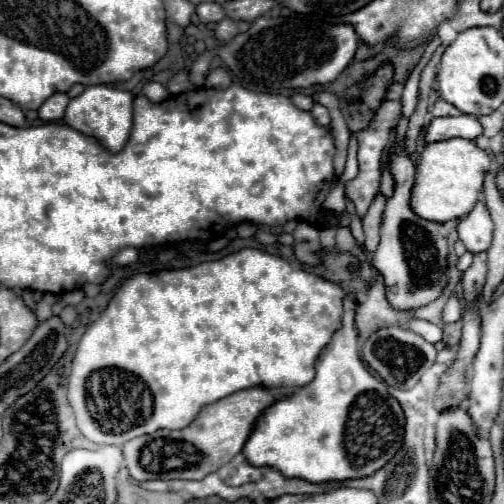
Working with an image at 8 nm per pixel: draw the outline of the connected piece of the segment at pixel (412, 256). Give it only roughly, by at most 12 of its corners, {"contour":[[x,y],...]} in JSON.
{"contour":[[403,144],[381,242],[371,264],[395,310],[415,310],[447,286],[439,224],[411,210],[413,162]]}

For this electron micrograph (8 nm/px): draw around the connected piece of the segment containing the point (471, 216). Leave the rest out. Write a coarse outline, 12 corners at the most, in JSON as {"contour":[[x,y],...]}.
{"contour":[[483,202],[459,220],[471,254],[487,252],[493,222]]}

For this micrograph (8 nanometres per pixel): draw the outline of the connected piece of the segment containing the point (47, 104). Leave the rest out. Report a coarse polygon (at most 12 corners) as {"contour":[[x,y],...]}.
{"contour":[[53,94],[39,108],[39,118],[63,118],[69,96]]}

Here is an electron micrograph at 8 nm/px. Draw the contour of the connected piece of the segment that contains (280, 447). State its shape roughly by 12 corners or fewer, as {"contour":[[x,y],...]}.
{"contour":[[355,300],[315,378],[243,446],[309,482],[363,478],[405,416],[359,356]]}

